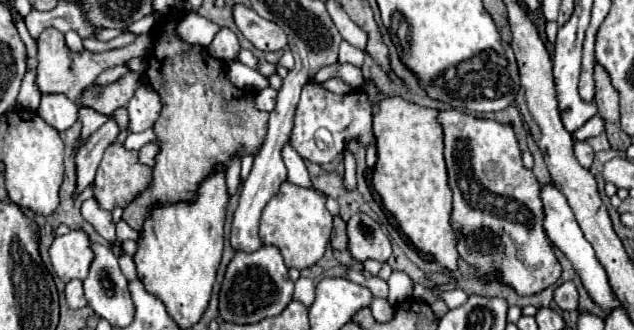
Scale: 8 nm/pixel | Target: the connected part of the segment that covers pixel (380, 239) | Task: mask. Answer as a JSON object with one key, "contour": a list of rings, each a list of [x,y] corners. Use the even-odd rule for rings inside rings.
{"contour":[[[353,215],[347,221],[347,237],[349,237],[349,253],[359,263],[367,259],[385,263],[391,255],[391,243],[387,235],[367,215]]]}

